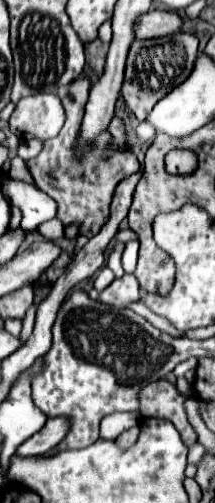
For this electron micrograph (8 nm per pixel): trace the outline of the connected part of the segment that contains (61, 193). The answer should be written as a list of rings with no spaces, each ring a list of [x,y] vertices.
[[[79,78],[67,86],[59,88],[59,100],[63,102],[65,110],[65,123],[59,136],[49,138],[43,142],[43,150],[37,158],[29,160],[31,176],[45,194],[49,194],[57,202],[57,218],[63,222],[63,226],[79,224],[79,232],[87,238],[95,236],[101,226],[109,218],[109,204],[115,186],[129,174],[139,170],[139,160],[133,152],[119,150],[105,158],[105,150],[111,144],[111,134],[103,132],[93,142],[91,148],[85,150],[81,156],[75,154],[75,146],[81,132],[81,120],[83,120],[83,108],[87,104],[89,94],[89,80]]]

